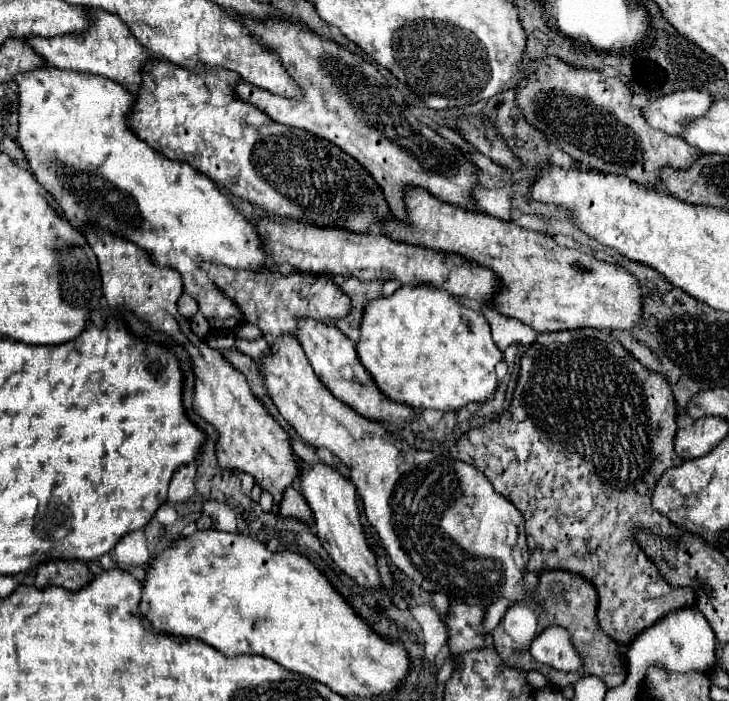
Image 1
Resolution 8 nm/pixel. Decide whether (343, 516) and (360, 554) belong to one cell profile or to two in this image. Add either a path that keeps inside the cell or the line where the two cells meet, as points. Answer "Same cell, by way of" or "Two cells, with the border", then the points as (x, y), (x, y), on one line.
Same cell, by way of (350, 532)

